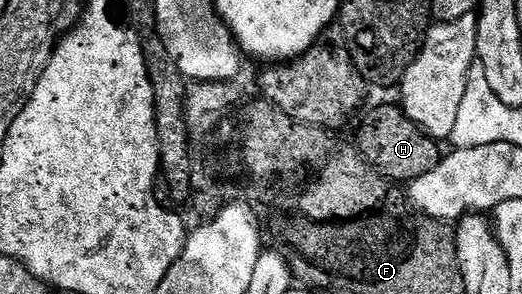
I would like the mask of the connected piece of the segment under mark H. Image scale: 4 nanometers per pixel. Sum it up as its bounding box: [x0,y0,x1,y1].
[356,104,443,182]

